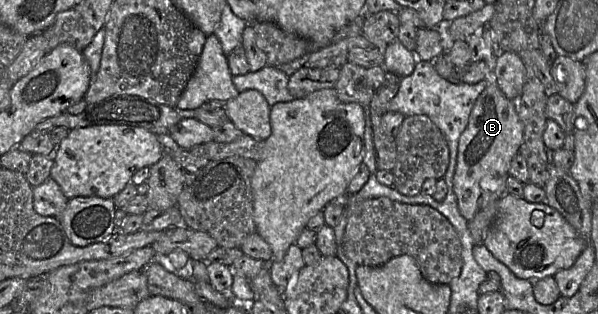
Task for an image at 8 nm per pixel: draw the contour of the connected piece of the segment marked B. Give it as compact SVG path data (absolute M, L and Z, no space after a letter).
M490 79L472 108L469 122L458 144L453 189L459 212L467 221L506 193L510 164L519 153L523 133L524 125L513 100L508 99L496 82Z

